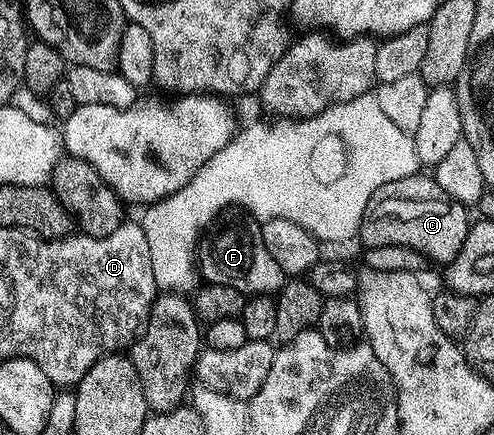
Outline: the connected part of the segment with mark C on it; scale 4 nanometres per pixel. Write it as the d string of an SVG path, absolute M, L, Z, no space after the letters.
M415 174L408 178L400 178L396 182L388 182L380 186L372 194L368 206L364 210L362 225L358 228L357 239L362 240L363 249L376 246L408 246L425 256L427 261L434 260L439 266L451 264L460 254L460 246L464 246L464 238L468 238L472 217L469 216L467 205L450 200L444 190L434 181L433 175Z

